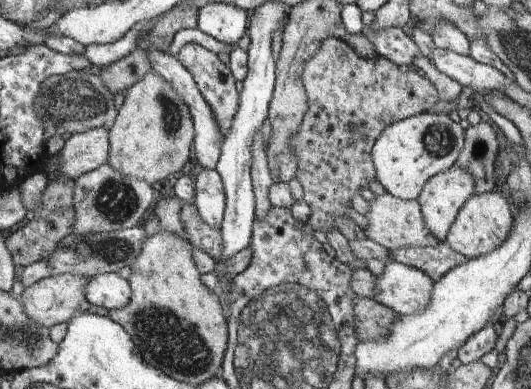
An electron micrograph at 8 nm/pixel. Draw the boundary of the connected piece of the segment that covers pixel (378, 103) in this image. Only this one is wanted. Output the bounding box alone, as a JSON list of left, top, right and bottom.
[289,37,439,232]

